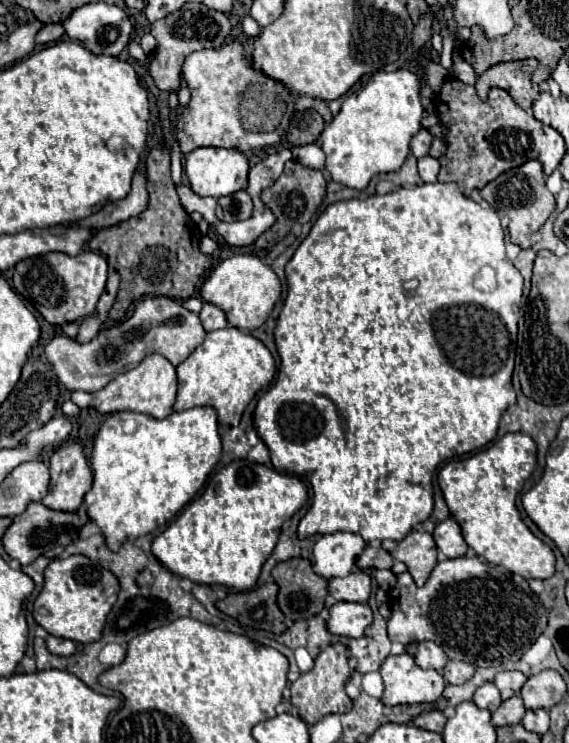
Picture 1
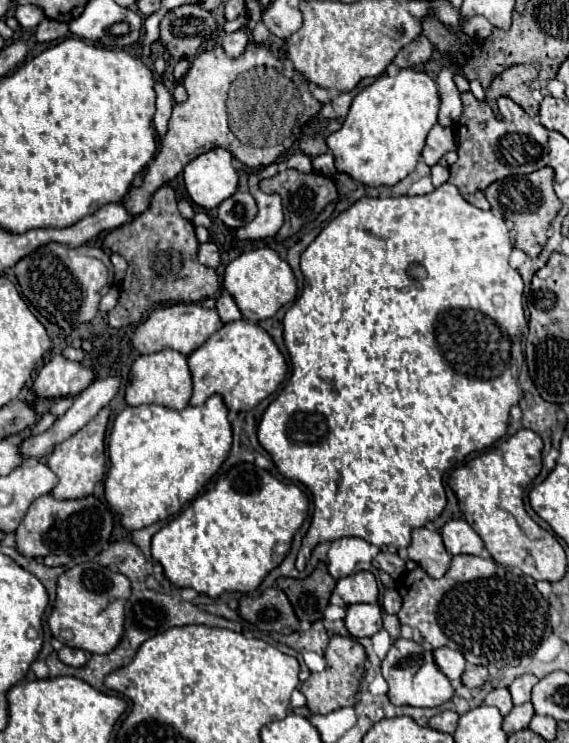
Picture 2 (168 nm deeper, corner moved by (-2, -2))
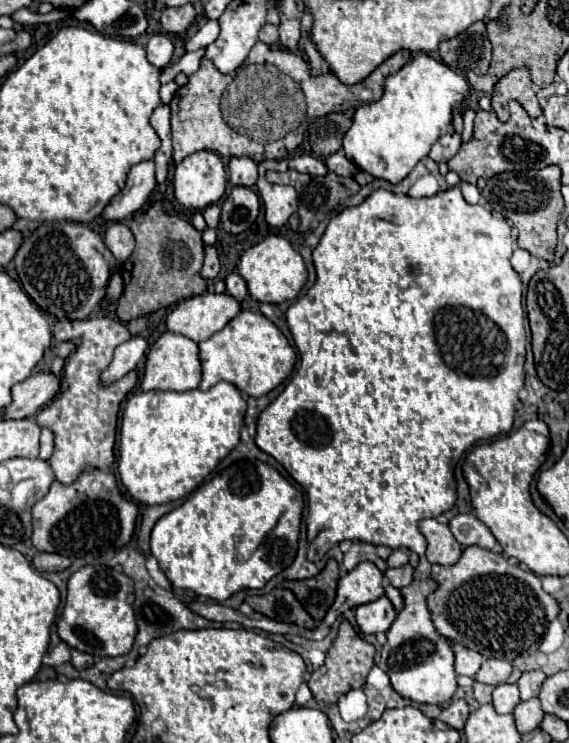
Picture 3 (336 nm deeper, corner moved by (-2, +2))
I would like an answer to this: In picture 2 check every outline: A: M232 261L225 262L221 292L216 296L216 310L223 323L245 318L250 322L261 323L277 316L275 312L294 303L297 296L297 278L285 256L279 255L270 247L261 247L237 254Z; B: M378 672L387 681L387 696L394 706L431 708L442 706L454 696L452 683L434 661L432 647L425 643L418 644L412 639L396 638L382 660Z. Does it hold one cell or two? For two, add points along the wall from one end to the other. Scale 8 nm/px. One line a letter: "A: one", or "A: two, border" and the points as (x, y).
A: two, border (221, 290), (225, 290), (233, 298), (242, 316)
B: one

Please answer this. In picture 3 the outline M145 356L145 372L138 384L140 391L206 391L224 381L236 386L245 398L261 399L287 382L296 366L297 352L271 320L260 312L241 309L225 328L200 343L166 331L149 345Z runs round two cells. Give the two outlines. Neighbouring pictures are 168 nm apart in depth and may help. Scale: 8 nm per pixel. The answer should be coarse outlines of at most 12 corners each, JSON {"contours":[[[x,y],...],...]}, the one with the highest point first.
{"contours":[[[242,310],[198,343],[198,390],[245,398],[287,382],[297,352],[263,314]],[[166,331],[149,345],[140,391],[190,392],[198,343]]]}

